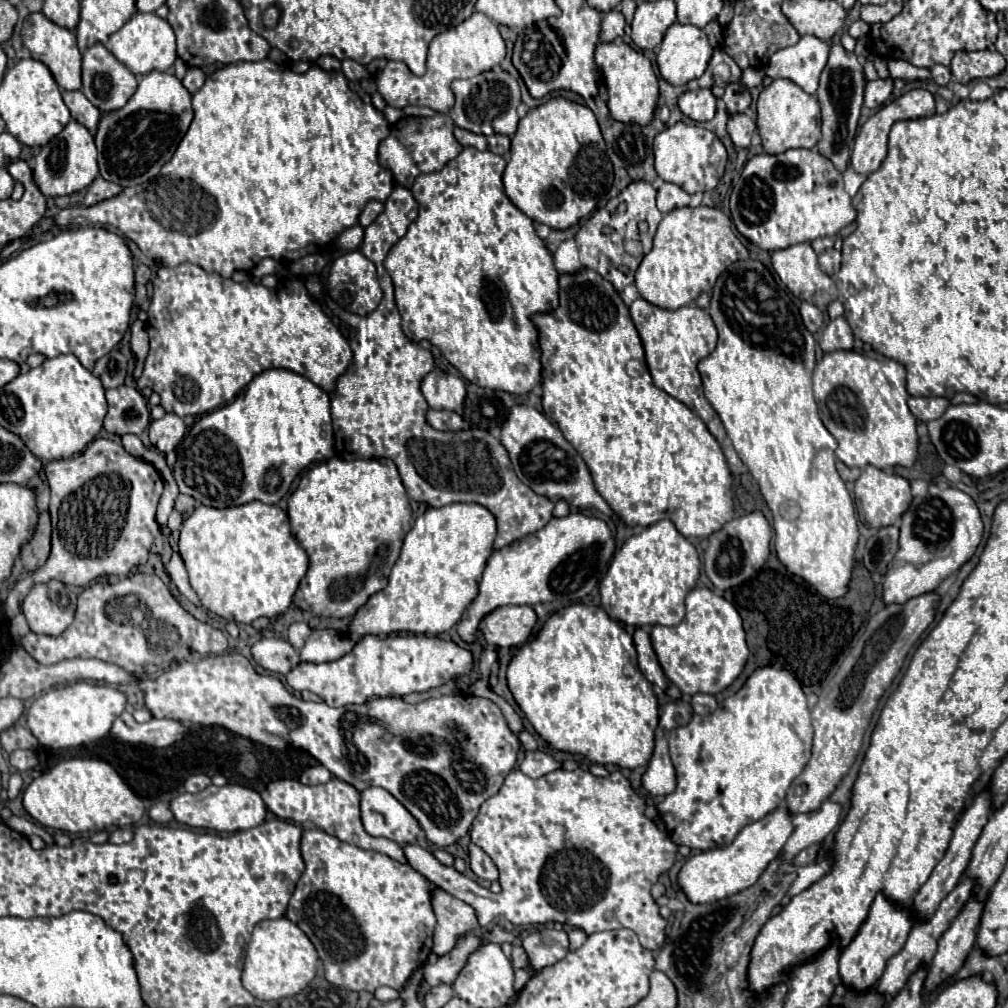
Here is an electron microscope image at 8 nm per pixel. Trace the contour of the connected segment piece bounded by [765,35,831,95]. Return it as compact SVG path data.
M805 35L797 45L773 53L765 73L773 79L791 79L805 93L813 95L819 85L819 75L829 59L829 47L831 45L825 41Z

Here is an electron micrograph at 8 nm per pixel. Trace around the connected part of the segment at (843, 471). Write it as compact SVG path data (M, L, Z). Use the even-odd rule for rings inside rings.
M837 461L837 471L839 471L839 475L841 475L841 479L843 481L857 481L859 479L859 469L851 469L851 467L847 467L845 463L841 463L841 461Z

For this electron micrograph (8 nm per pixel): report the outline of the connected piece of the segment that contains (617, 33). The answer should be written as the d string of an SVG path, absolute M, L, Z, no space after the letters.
M609 11L603 15L601 21L601 41L615 41L619 37L623 37L623 27L625 27L625 19L619 11Z

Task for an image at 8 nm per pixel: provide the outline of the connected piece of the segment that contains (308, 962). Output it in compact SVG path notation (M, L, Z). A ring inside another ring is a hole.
M287 917L259 921L245 951L243 987L259 1001L283 999L305 989L317 971L317 951L309 937Z

